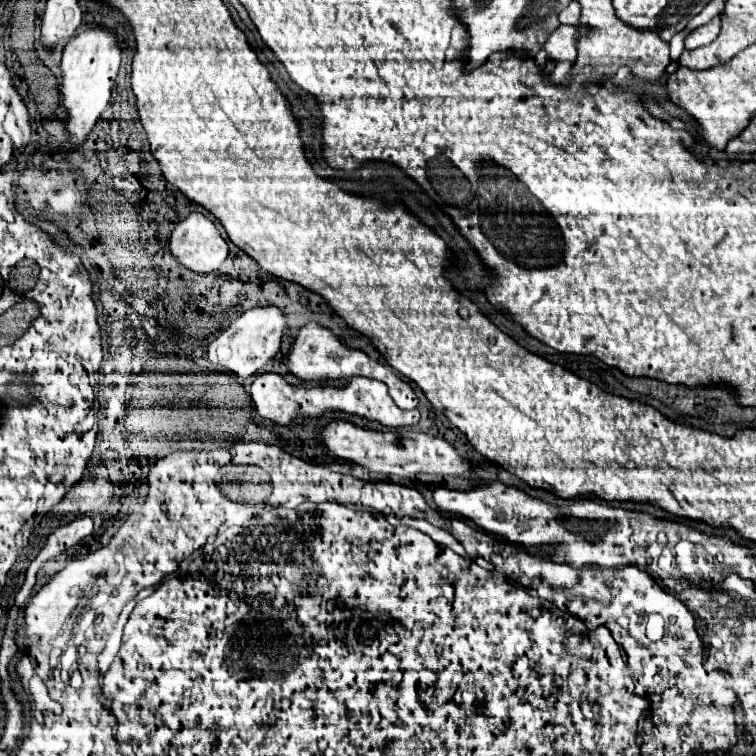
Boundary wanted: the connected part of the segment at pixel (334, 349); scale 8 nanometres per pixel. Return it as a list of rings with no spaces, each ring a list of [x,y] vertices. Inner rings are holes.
[[[307,323],[305,327],[299,329],[299,333],[293,341],[293,347],[289,349],[289,355],[287,355],[287,373],[295,375],[299,381],[317,381],[317,383],[345,381],[345,379],[351,379],[355,375],[361,375],[361,377],[369,377],[369,379],[377,379],[377,381],[387,383],[389,395],[393,397],[393,401],[401,409],[415,409],[419,403],[413,387],[407,385],[405,381],[401,381],[395,371],[385,369],[381,363],[367,357],[363,351],[355,351],[355,349],[345,347],[345,343],[339,337],[335,337],[329,329],[325,329],[317,323]]]

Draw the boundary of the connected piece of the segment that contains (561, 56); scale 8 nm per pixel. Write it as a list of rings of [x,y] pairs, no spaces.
[[[559,25],[543,45],[547,61],[551,61],[553,65],[559,65],[563,61],[573,61],[577,53],[575,49],[577,35],[579,35],[579,27],[575,29],[573,25]]]

